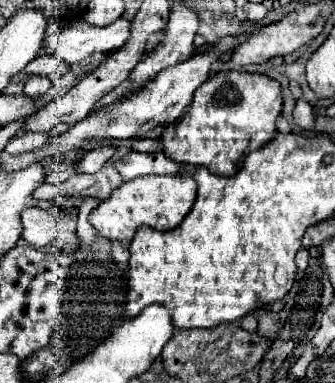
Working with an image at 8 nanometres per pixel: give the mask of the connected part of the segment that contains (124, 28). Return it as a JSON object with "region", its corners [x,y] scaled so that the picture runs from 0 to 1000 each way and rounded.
{"region":[[[352,47],[322,68],[275,68],[233,52],[143,99],[143,136],[173,141],[203,167],[251,162],[269,146],[364,125],[388,104],[388,84],[394,52],[382,47]]]}

